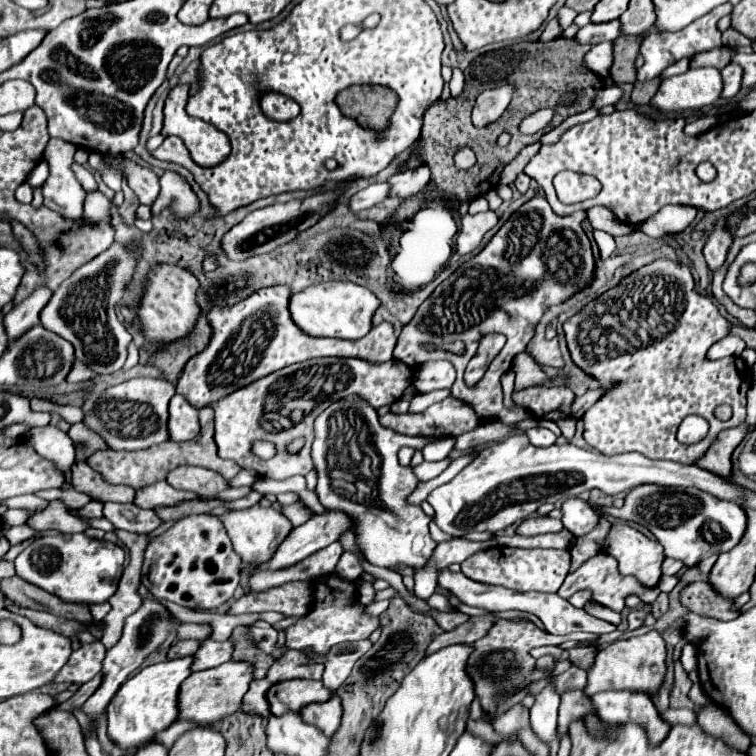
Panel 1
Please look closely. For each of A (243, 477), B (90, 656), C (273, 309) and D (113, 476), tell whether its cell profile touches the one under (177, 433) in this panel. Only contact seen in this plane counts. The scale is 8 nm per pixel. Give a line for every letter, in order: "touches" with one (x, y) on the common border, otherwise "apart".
A: apart
B: apart
C: touches (187, 400)
D: touches (190, 439)

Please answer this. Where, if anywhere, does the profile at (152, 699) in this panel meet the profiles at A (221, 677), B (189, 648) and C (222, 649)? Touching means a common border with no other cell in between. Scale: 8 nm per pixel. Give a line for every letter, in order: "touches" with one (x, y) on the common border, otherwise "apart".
A: touches (177, 695)
B: touches (179, 657)
C: touches (190, 663)

